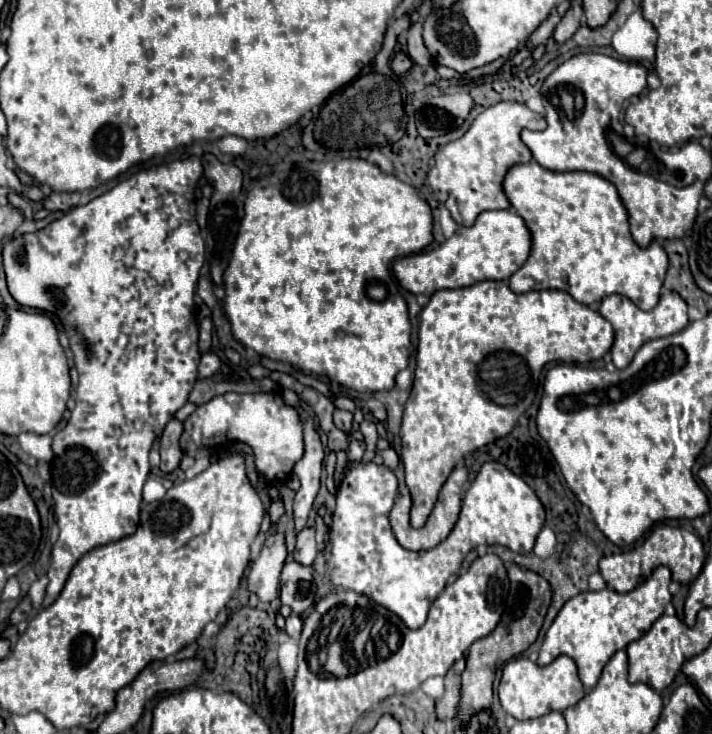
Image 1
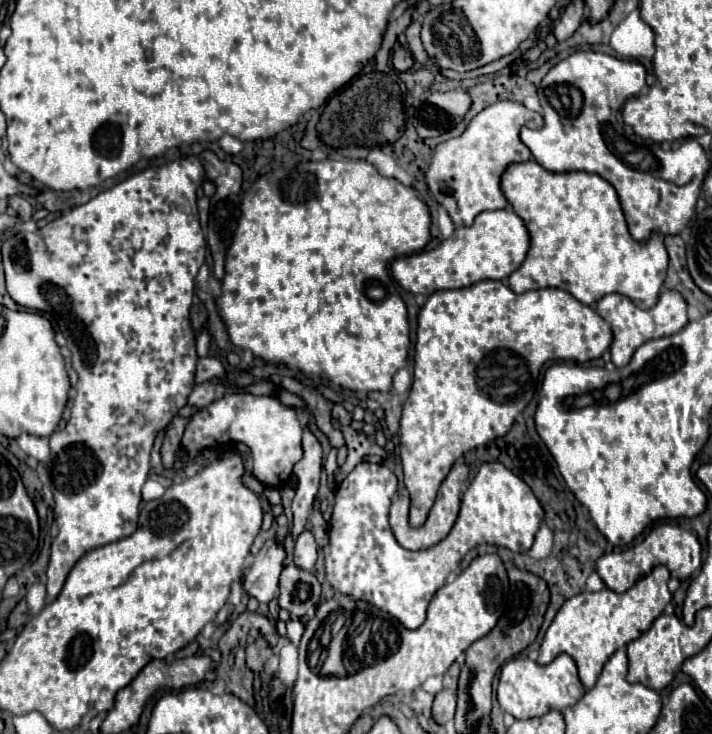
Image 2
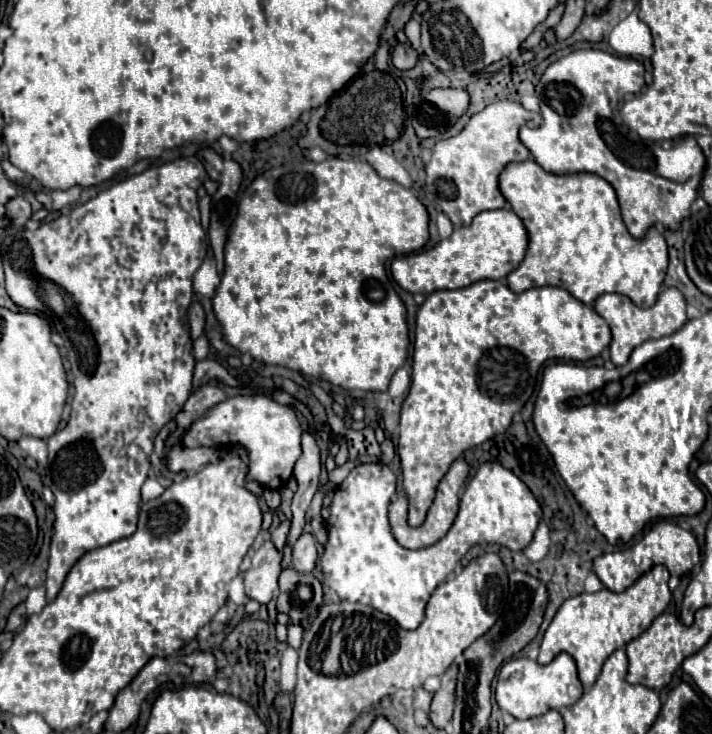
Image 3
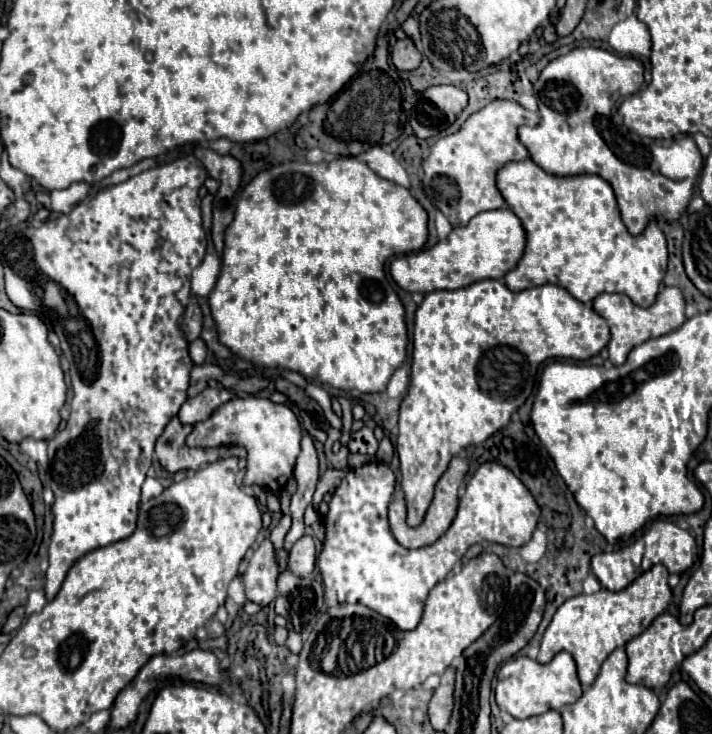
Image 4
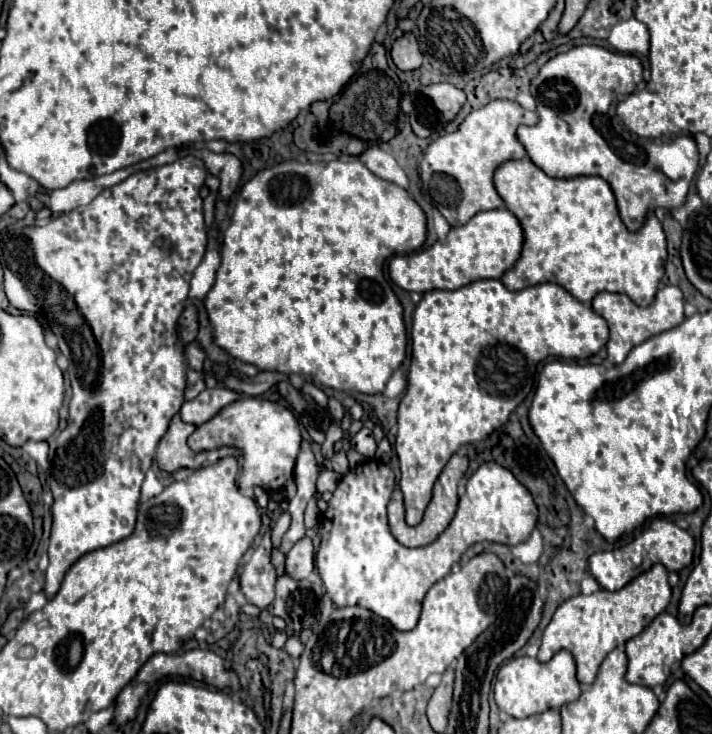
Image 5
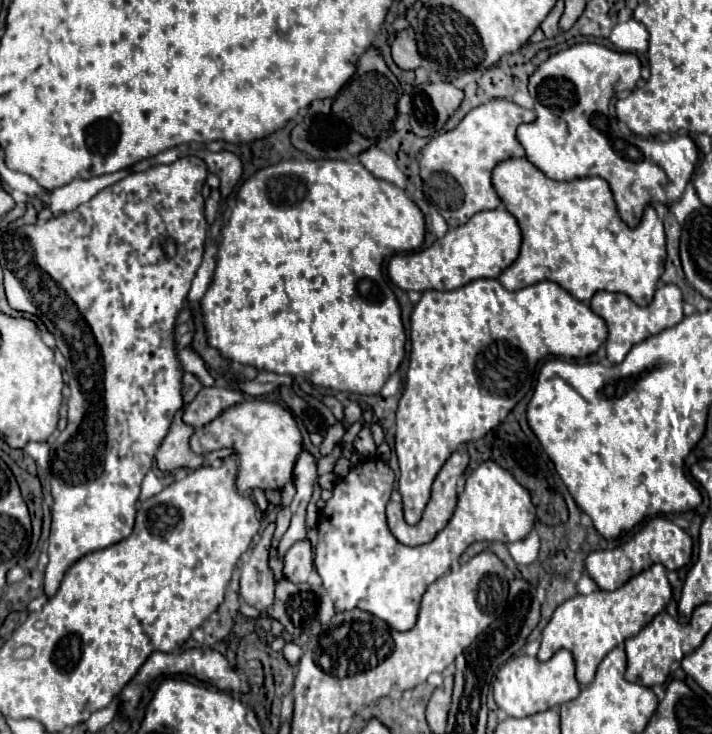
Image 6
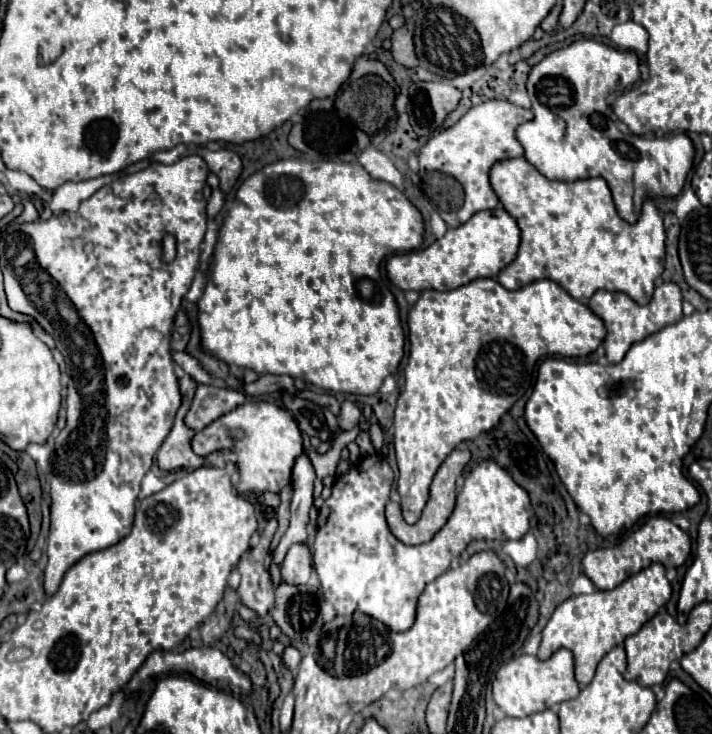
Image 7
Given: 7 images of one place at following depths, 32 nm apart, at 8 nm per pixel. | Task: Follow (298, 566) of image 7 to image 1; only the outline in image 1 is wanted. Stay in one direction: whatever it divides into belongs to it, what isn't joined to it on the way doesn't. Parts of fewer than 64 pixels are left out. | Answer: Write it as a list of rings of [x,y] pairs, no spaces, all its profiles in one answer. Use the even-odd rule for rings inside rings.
[[[304,528],[296,538],[296,550],[294,560],[302,566],[312,566],[316,560],[316,540],[314,540],[314,528]]]

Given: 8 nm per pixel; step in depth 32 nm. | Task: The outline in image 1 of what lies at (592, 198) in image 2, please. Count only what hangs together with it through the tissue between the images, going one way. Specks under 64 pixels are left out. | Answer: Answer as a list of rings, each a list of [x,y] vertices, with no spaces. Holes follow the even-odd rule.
[[[532,160],[528,164],[512,166],[504,176],[502,188],[512,208],[526,222],[532,234],[532,250],[528,260],[518,272],[510,276],[508,284],[512,292],[520,294],[530,290],[558,288],[566,290],[574,300],[582,304],[600,302],[604,296],[610,294],[628,296],[642,310],[652,310],[658,304],[660,288],[668,268],[668,254],[664,252],[660,240],[650,242],[646,248],[640,248],[632,240],[628,216],[614,184],[590,172],[552,172]]]

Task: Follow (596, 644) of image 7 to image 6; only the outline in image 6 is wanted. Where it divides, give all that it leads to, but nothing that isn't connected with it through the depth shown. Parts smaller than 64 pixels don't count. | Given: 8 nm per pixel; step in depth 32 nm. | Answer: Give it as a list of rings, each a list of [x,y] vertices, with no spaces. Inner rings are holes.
[[[652,564],[648,570],[632,576],[626,584],[612,592],[596,590],[588,596],[578,594],[568,598],[554,610],[542,632],[538,660],[548,660],[560,648],[570,650],[574,654],[578,682],[580,686],[588,686],[596,674],[596,664],[604,658],[604,652],[610,652],[616,644],[624,644],[626,638],[636,636],[636,632],[640,632],[640,628],[644,628],[644,624],[648,624],[648,620],[652,620],[668,604],[670,596],[672,590],[666,578],[666,568],[662,564]]]

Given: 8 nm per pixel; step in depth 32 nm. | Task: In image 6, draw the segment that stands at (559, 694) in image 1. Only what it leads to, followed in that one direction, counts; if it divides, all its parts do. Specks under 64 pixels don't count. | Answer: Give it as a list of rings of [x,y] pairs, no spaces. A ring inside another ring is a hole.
[[[568,650],[556,652],[550,660],[540,662],[534,656],[516,656],[510,658],[496,674],[494,682],[494,700],[498,708],[502,708],[508,716],[524,718],[536,712],[544,712],[546,708],[554,708],[564,704],[564,700],[574,700],[580,694],[580,686],[574,676],[574,658]]]

